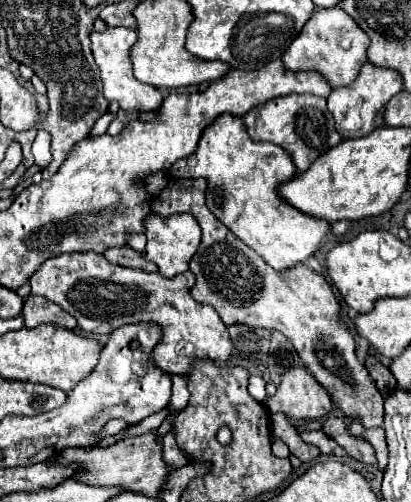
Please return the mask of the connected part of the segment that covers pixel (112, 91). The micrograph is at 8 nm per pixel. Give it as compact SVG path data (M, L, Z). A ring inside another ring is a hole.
M111 27L103 33L93 31L91 33L91 43L93 43L93 57L101 73L103 81L103 95L109 101L117 101L121 109L131 111L131 113L141 113L141 111L157 111L163 103L163 95L157 87L141 83L133 77L133 67L131 67L131 57L129 51L137 43L137 33L127 27Z

